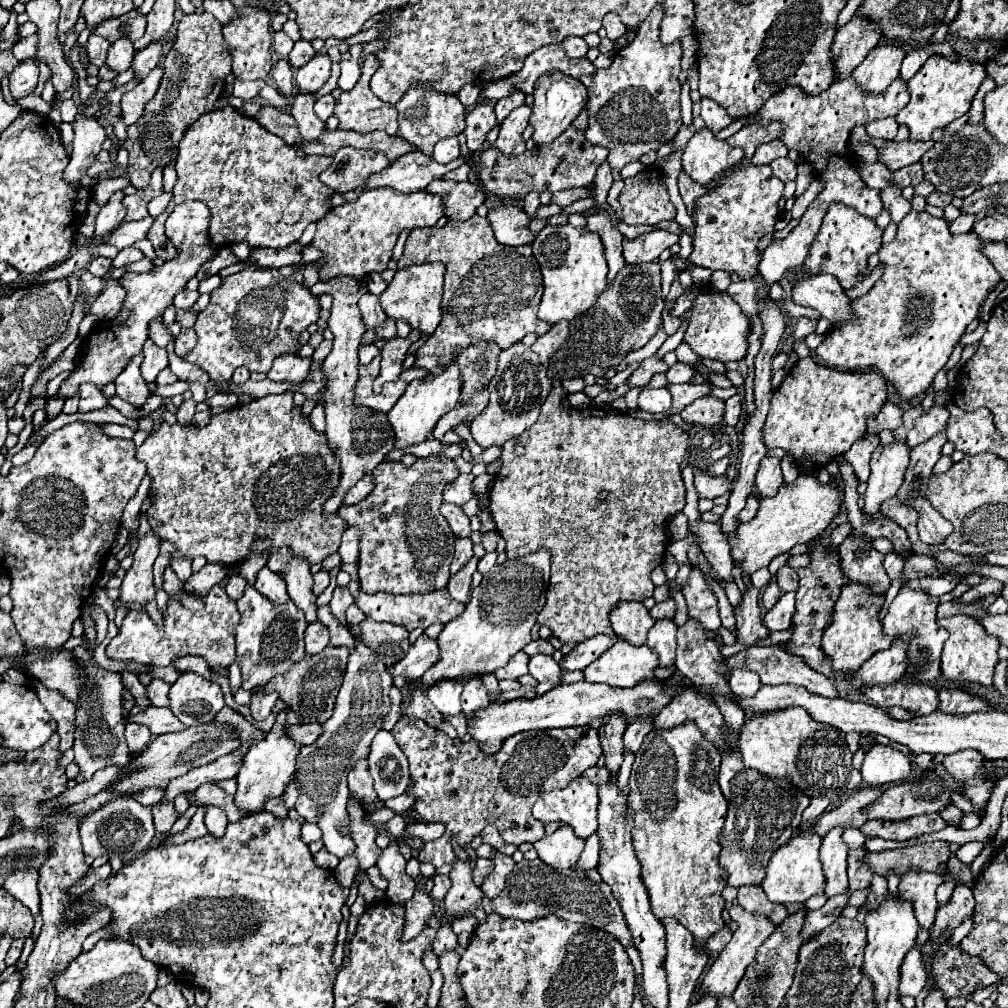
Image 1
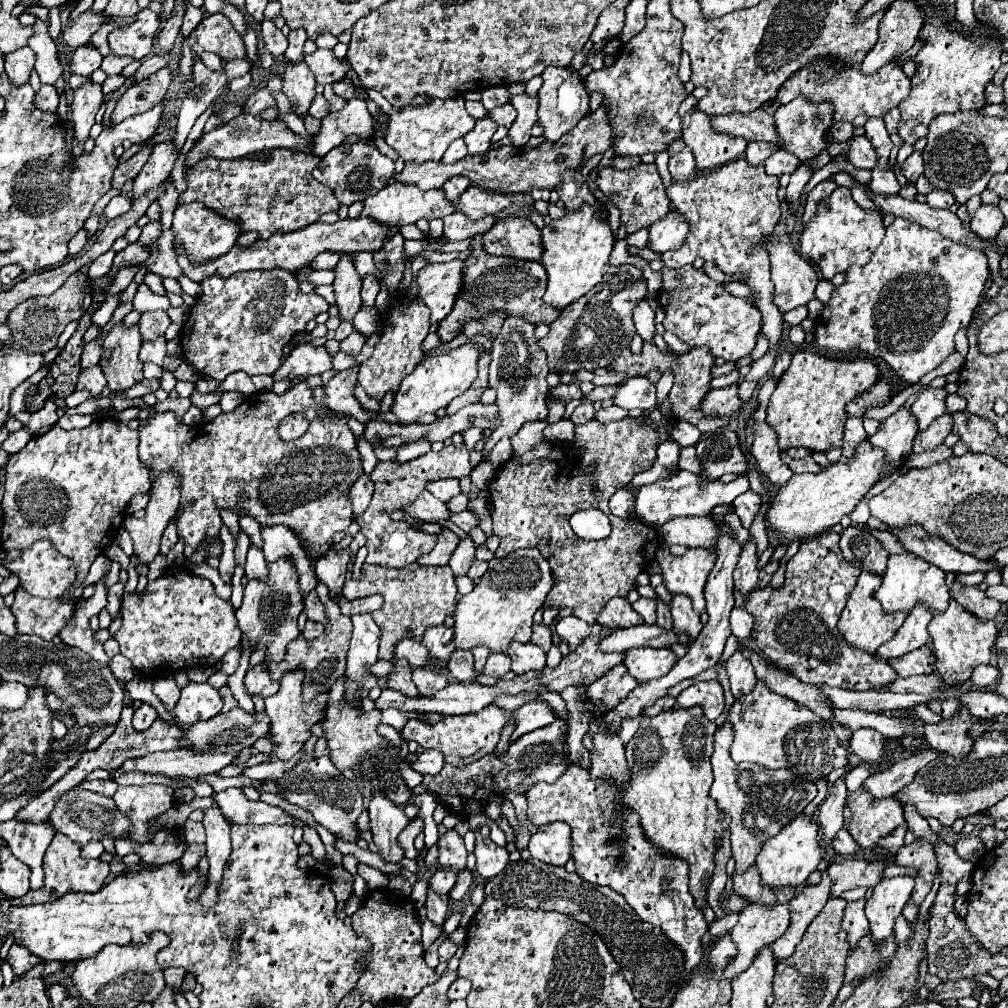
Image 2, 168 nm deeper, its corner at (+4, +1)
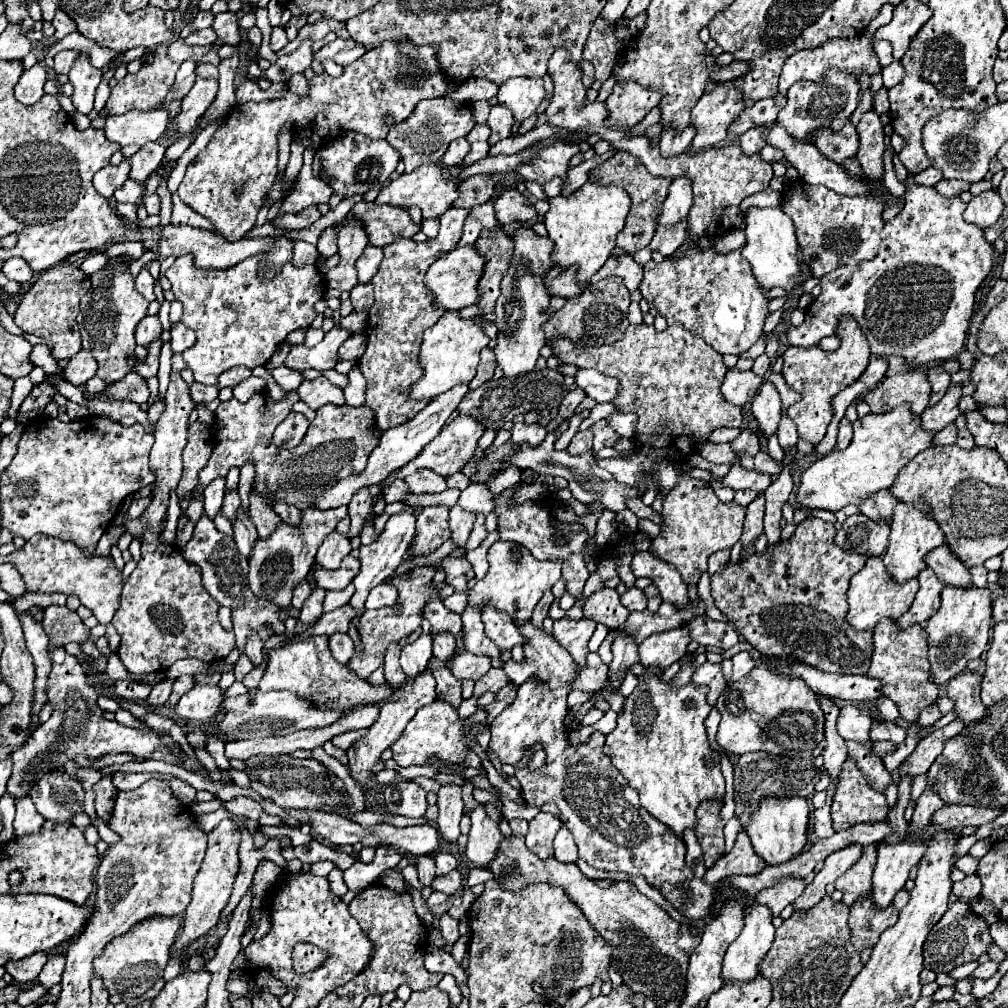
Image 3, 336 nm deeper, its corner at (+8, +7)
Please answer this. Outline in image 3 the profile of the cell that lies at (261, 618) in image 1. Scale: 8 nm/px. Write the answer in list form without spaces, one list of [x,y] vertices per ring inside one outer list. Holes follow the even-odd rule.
[[[308,508],[302,514],[302,524],[298,528],[292,528],[288,524],[280,524],[276,532],[268,540],[258,540],[254,544],[252,556],[250,556],[250,572],[248,572],[248,584],[256,596],[264,600],[272,600],[280,608],[280,622],[288,618],[288,606],[292,600],[292,592],[300,580],[306,578],[310,564],[314,560],[314,554],[318,546],[324,542],[324,538],[336,530],[336,524],[346,516],[346,508],[328,508],[328,512],[320,512],[318,508]]]

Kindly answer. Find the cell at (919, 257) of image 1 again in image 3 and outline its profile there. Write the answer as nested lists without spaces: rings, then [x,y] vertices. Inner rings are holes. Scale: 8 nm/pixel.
[[[910,176],[906,180],[904,208],[882,228],[882,242],[876,258],[864,260],[852,268],[836,268],[822,276],[822,292],[808,306],[804,324],[788,330],[788,344],[814,346],[820,338],[836,334],[840,316],[852,316],[868,338],[872,354],[900,356],[910,368],[956,358],[964,348],[968,318],[974,310],[974,292],[992,268],[992,246],[984,240],[984,234],[976,224],[968,224],[962,218],[964,208],[966,204],[960,202],[960,198],[944,198],[934,188],[914,184]]]

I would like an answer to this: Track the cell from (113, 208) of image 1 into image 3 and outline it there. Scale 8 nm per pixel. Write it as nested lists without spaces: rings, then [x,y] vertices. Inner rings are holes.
[[[126,180],[124,186],[120,186],[116,192],[114,192],[114,202],[130,202],[130,204],[136,204],[138,198],[142,194],[142,184],[140,182],[134,182],[134,180]]]

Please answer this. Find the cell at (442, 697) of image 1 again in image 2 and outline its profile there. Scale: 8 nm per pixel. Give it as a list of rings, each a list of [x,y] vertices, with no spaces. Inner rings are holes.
[[[412,668],[412,682],[416,684],[420,696],[432,696],[436,690],[442,690],[448,684],[448,678],[444,672],[430,668]]]

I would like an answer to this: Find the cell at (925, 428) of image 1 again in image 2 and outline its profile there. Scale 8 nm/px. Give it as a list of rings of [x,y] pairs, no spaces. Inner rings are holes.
[[[926,388],[912,404],[912,414],[918,418],[918,428],[928,428],[940,414],[946,412],[944,400],[948,392],[944,388]]]

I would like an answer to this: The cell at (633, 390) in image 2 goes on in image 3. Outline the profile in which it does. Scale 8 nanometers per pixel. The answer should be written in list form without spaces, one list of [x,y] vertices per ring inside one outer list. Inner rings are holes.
[[[580,370],[576,374],[576,384],[596,402],[612,402],[620,390],[620,380],[596,370]]]

